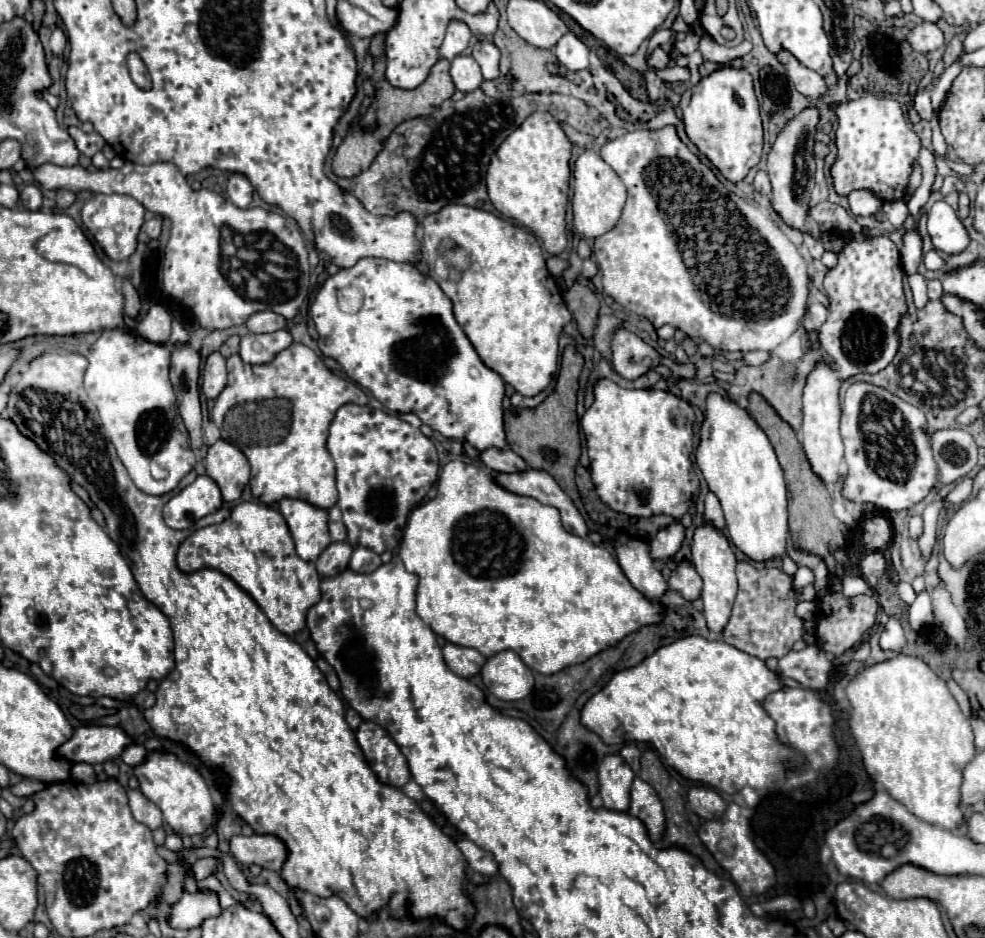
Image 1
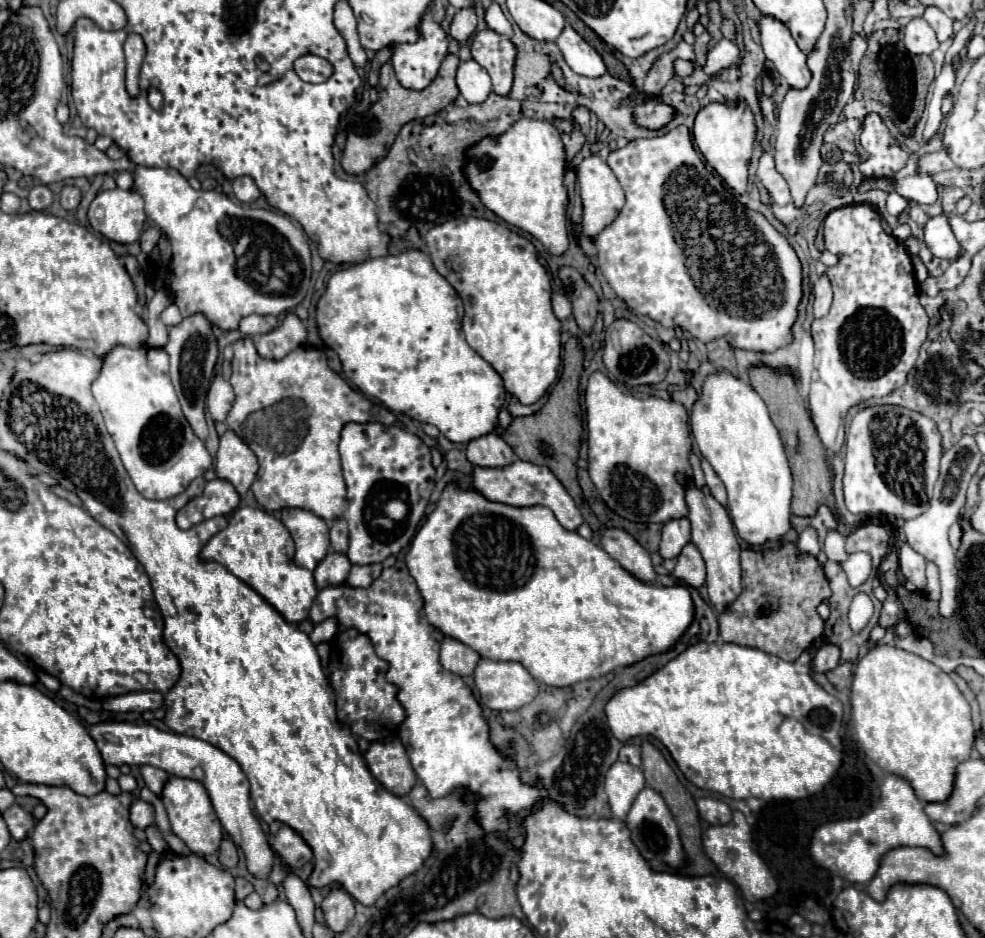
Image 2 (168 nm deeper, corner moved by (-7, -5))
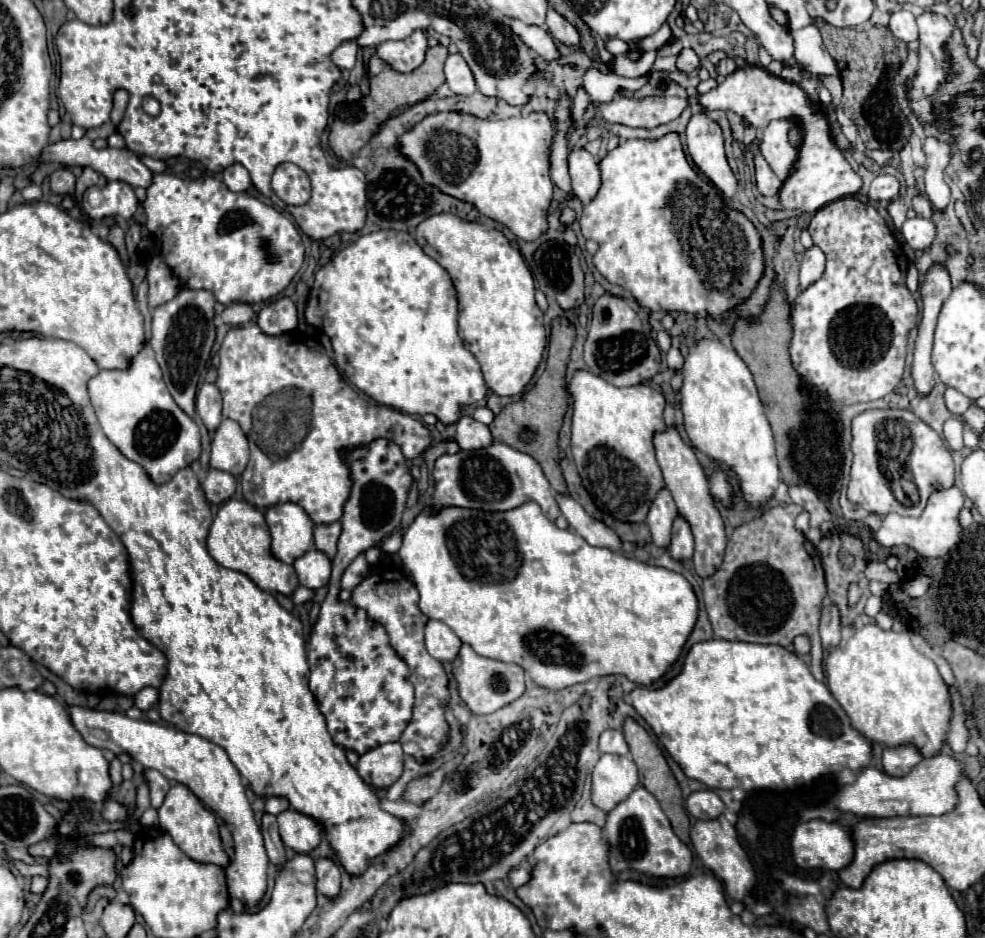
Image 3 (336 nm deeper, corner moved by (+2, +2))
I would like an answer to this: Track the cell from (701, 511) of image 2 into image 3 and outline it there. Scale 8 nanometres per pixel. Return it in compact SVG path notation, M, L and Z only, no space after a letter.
M667 426L661 432L653 434L653 446L657 452L657 462L661 466L663 472L663 480L667 490L673 494L673 500L677 504L677 510L681 516L687 518L687 522L691 524L693 536L695 536L695 554L693 554L693 564L695 564L695 572L701 578L711 576L711 572L715 572L715 568L723 562L723 552L725 552L725 544L727 544L727 536L725 536L725 528L723 528L723 518L709 494L709 484L707 484L707 476L697 460L697 454L693 448L689 448L675 426Z

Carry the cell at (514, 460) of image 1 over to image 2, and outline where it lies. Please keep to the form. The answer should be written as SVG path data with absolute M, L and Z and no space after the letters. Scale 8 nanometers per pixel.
M494 433L470 441L466 447L466 455L468 461L476 467L506 467L516 459L512 447Z

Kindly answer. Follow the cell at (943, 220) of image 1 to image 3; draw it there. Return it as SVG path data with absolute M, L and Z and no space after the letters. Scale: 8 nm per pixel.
M915 216L915 218L905 220L905 224L901 226L899 234L903 236L905 244L911 246L913 250L925 250L925 248L933 242L935 226L933 226L933 222L929 222L927 218Z

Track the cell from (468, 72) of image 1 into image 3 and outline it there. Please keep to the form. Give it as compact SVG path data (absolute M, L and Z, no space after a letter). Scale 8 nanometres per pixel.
M459 52L449 54L445 62L445 78L447 78L447 86L457 96L469 96L477 90L475 78L471 76L471 70L467 68L467 62L463 60L463 56L459 56Z

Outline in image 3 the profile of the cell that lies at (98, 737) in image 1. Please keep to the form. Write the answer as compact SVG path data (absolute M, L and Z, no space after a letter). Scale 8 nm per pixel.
M69 706L69 718L75 730L83 736L87 744L97 748L107 748L115 754L129 754L133 760L141 762L145 768L161 772L167 780L185 784L207 808L211 808L219 818L223 818L233 828L235 856L229 868L225 868L229 896L239 898L245 906L257 906L267 890L267 866L269 858L263 848L263 836L253 818L253 810L247 802L245 788L239 770L229 760L227 752L203 736L187 734L171 726L131 720L125 714L89 710L81 706Z

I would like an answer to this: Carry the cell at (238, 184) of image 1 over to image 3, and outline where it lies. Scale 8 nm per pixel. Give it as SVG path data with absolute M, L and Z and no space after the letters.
M231 164L223 170L223 182L231 192L245 192L251 186L249 172L241 164Z

